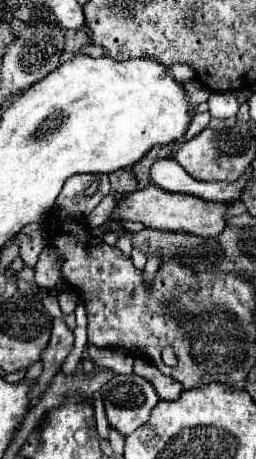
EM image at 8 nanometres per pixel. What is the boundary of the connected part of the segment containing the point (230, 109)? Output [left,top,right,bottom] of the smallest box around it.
[209,92,239,118]

